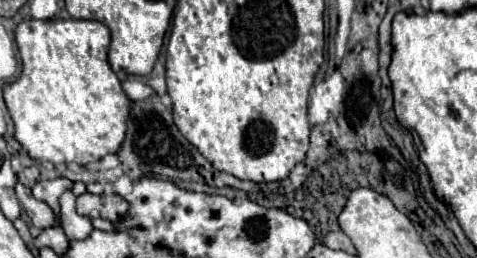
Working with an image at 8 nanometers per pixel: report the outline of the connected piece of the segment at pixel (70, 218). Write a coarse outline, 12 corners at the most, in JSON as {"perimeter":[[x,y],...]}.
{"perimeter":[[64,191],[60,223],[70,241],[92,233],[90,219],[76,213],[74,193]]}

